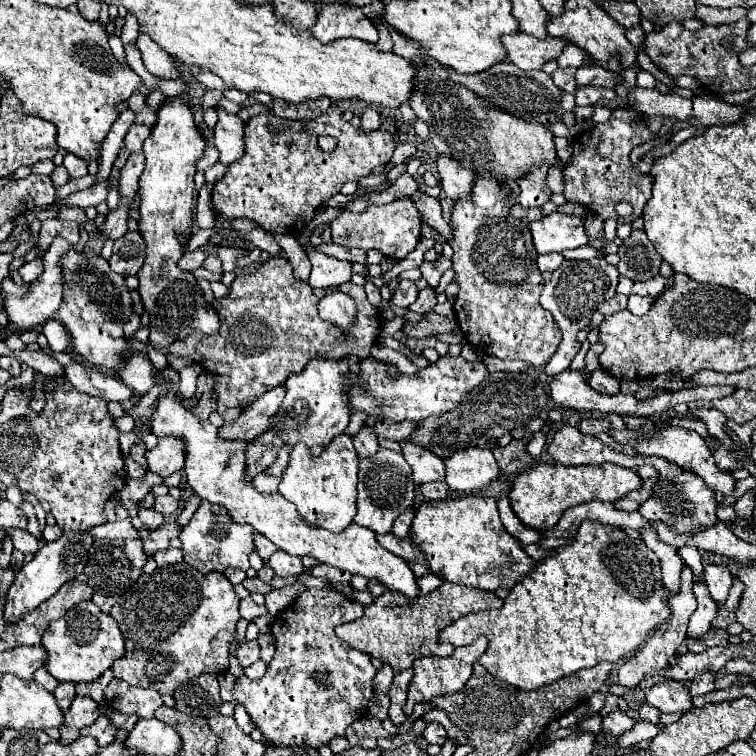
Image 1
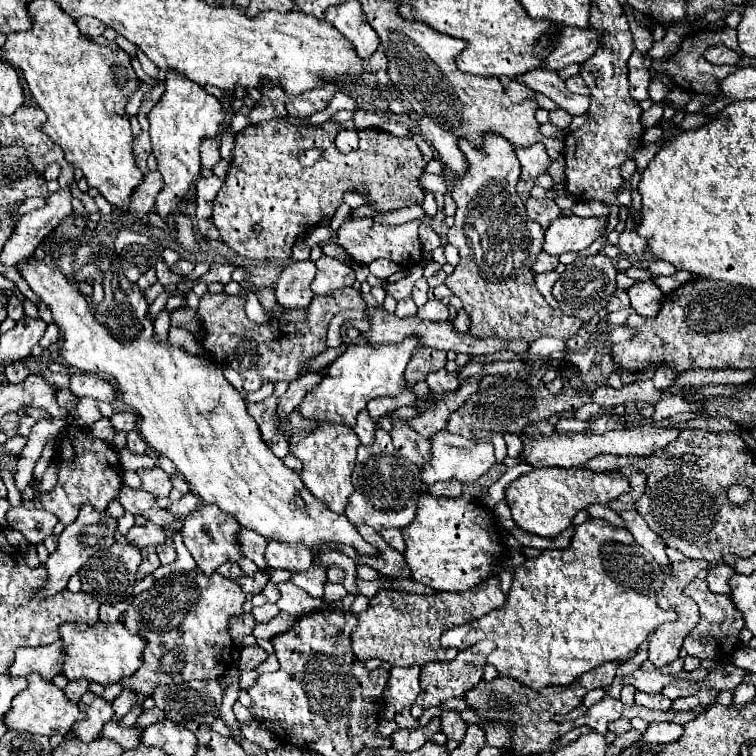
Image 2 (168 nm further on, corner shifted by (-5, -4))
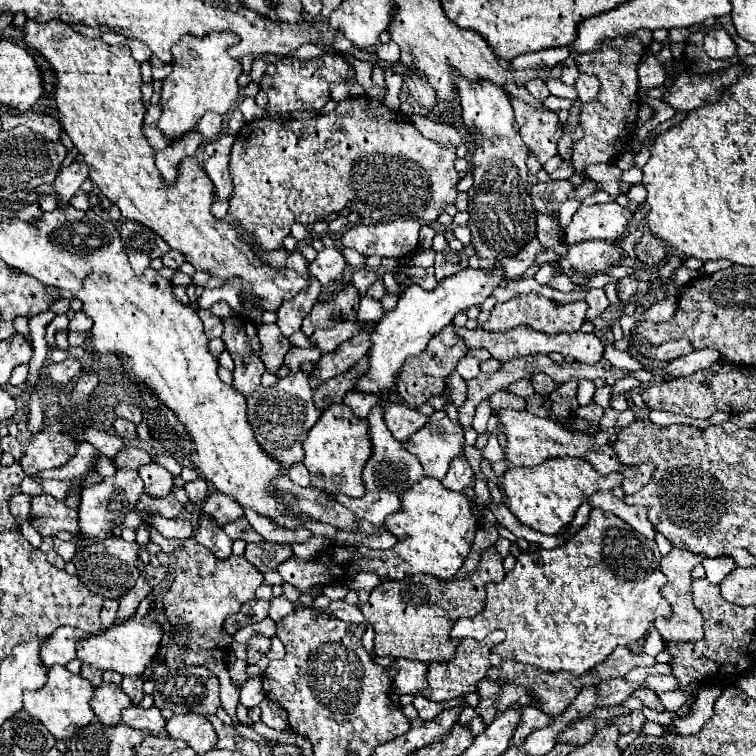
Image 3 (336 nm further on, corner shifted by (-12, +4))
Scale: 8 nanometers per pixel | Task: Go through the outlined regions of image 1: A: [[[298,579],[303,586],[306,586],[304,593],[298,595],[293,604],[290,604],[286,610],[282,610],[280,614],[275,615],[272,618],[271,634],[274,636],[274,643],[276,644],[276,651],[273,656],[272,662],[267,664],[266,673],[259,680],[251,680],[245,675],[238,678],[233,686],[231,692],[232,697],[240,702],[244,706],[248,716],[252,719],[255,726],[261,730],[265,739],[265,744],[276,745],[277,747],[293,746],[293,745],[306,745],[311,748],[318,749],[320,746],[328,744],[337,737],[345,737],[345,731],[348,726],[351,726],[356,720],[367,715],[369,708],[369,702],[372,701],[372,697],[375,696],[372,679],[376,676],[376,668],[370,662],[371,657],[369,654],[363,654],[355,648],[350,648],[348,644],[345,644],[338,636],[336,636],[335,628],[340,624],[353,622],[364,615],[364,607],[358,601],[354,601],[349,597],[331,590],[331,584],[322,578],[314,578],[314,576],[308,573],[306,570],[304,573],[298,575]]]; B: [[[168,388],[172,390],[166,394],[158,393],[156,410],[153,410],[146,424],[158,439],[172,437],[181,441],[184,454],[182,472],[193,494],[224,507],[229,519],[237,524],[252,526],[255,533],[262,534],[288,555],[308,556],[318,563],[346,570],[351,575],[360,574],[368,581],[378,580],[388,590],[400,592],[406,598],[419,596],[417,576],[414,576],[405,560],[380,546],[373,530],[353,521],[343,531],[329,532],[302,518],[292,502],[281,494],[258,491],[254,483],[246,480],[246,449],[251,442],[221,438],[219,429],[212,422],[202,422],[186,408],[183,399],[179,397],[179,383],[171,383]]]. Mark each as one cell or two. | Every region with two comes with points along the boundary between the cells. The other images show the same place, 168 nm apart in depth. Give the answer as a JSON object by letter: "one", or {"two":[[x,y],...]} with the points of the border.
{"A":"one","B":"one"}

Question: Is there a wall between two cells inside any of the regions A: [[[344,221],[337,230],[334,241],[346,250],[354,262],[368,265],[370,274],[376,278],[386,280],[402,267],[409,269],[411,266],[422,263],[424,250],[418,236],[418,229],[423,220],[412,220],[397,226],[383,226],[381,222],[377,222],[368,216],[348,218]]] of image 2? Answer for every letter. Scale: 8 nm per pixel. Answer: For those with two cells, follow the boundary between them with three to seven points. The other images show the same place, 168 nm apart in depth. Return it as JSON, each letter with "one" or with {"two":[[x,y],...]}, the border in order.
{"A":{"two":[[367,264],[375,258],[386,257],[401,267]]}}

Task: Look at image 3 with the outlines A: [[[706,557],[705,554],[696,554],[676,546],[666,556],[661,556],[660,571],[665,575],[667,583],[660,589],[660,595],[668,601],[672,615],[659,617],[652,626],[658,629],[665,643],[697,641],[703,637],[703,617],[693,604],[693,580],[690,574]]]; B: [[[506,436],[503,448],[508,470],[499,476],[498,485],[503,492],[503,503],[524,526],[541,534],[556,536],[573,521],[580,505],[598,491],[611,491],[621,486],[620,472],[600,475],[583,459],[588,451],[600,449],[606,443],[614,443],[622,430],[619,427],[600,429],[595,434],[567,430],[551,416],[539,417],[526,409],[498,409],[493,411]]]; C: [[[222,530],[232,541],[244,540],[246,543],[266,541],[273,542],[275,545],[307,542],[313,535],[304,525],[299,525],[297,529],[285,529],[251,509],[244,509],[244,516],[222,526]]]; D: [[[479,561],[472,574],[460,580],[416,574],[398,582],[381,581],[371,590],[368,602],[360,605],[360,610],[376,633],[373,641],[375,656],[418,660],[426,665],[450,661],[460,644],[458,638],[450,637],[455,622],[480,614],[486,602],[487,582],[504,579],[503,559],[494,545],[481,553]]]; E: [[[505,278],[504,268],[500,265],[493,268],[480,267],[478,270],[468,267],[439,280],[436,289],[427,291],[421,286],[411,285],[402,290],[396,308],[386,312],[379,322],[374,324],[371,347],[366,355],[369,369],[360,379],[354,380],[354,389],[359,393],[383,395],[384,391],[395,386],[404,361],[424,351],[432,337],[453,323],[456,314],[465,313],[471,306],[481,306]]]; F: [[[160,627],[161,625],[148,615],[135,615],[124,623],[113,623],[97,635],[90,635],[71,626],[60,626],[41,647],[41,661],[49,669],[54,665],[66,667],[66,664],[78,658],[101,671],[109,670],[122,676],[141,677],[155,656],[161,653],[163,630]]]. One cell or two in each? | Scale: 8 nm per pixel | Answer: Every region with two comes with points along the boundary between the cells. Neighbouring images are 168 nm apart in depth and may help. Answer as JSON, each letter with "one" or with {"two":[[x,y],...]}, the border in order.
{"A":"one","B":{"two":[[582,457],[562,455],[544,459],[535,465],[509,467]]},"C":{"two":[[244,515],[248,524],[263,540]]},"D":"one","E":"one","F":{"two":[[91,635],[82,639],[76,645],[77,657]]}}

